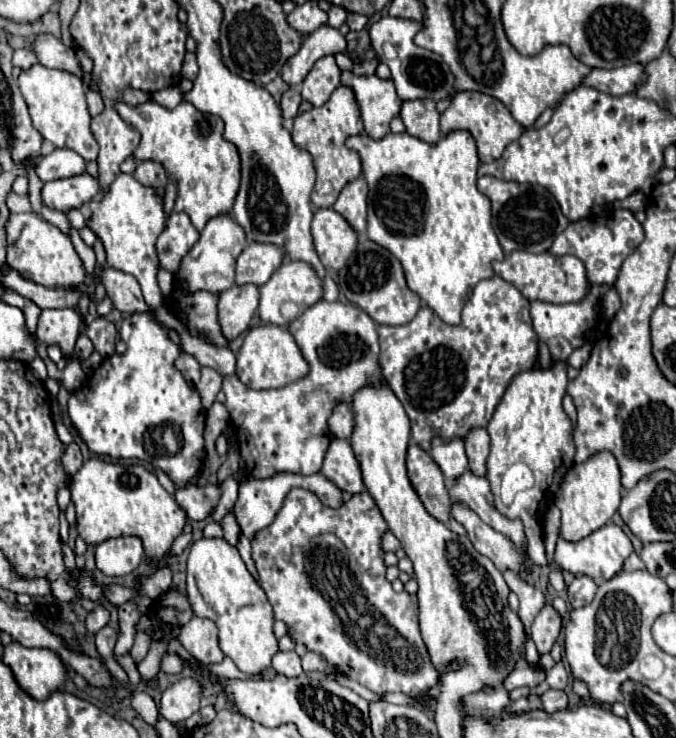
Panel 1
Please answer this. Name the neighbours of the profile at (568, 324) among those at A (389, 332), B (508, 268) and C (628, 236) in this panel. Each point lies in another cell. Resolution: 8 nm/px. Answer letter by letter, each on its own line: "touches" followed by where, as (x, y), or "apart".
A: touches (532, 322)
B: touches (564, 303)
C: touches (600, 284)

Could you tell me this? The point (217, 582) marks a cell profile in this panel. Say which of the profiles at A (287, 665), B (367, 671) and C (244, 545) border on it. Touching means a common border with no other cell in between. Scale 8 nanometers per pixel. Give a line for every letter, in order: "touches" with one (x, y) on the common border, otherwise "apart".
A: touches (272, 658)
B: touches (269, 602)
C: touches (246, 567)

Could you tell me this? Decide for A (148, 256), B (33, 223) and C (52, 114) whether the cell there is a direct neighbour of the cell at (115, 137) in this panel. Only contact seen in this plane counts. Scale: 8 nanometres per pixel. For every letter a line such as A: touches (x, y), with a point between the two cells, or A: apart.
A: touches (110, 184)
B: apart
C: touches (95, 138)

